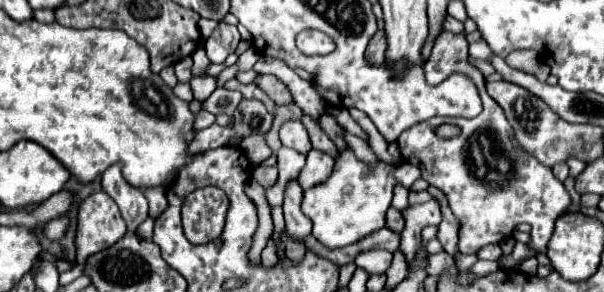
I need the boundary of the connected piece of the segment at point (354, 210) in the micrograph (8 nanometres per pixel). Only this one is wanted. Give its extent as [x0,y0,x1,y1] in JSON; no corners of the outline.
[303,147,421,249]

